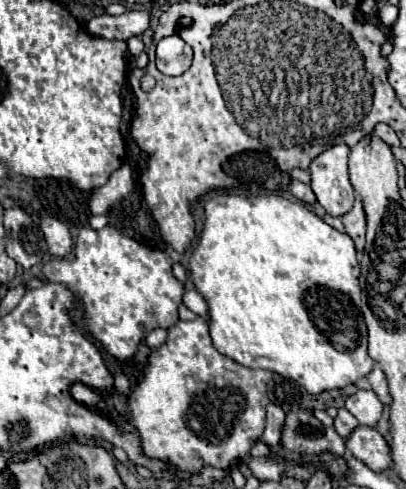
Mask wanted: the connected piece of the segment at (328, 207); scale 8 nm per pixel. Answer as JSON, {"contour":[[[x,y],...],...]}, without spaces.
{"contour":[[[349,146],[325,150],[311,162],[311,188],[329,216],[343,216],[353,208],[355,192],[347,172]]]}

